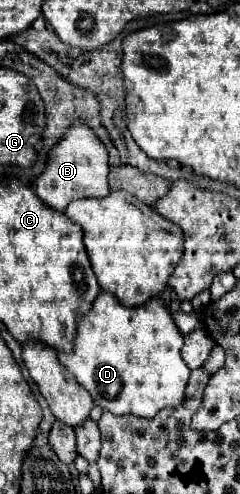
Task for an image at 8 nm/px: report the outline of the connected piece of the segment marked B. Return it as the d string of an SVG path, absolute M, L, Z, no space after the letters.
M73 124L65 136L53 146L53 152L49 152L45 170L39 174L35 182L37 196L55 210L65 210L65 206L75 198L87 198L87 196L107 196L107 174L109 174L109 154L107 148L93 136L93 130L85 124Z

